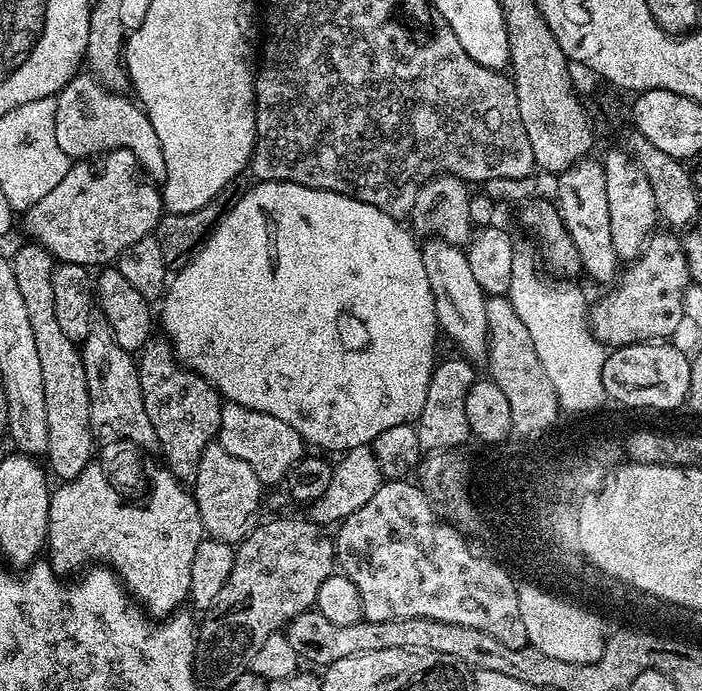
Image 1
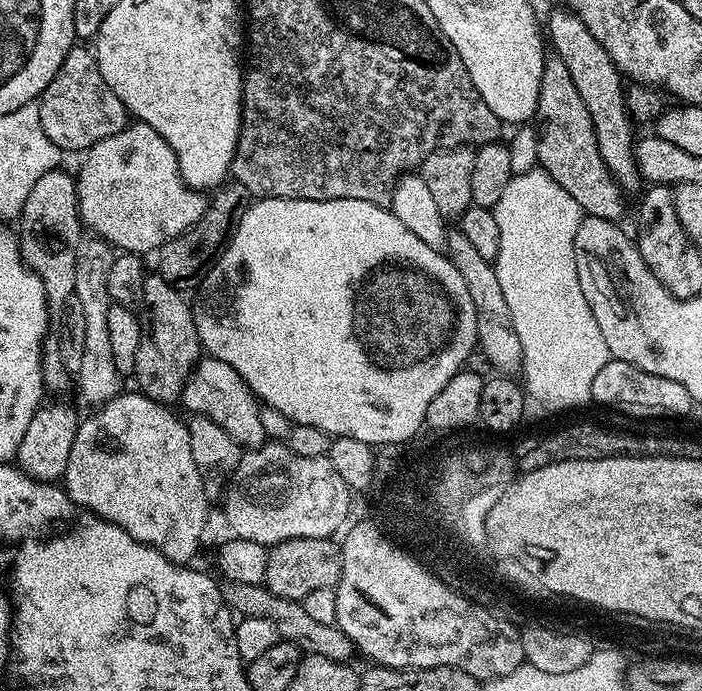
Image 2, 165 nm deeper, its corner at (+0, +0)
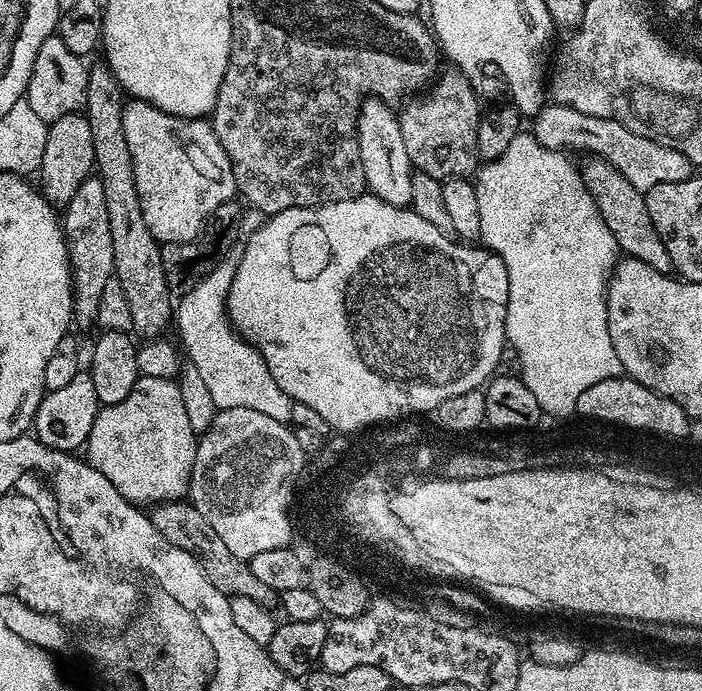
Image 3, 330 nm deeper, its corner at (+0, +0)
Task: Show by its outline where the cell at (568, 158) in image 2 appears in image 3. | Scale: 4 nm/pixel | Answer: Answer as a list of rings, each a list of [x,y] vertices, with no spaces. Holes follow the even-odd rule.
[[[589,155],[585,160],[588,161],[579,165],[580,177],[584,179],[586,190],[590,190],[590,198],[594,198],[594,206],[598,206],[598,214],[602,214],[602,222],[606,222],[610,234],[614,234],[617,249],[624,256],[632,256],[638,262],[646,262],[646,266],[654,266],[654,270],[671,273],[670,254],[666,254],[666,246],[662,238],[658,238],[654,222],[650,222],[645,193],[630,186],[630,181],[600,156]]]

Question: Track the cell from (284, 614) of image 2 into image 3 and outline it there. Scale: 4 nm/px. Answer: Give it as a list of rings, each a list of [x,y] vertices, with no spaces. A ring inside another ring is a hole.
[[[169,501],[167,504],[155,507],[150,515],[154,530],[158,530],[158,534],[162,534],[162,538],[166,538],[166,542],[170,542],[170,546],[178,546],[178,550],[186,550],[186,554],[193,556],[198,562],[202,574],[206,574],[206,578],[210,578],[210,586],[217,588],[223,596],[250,598],[253,602],[258,602],[267,608],[275,609],[277,607],[278,593],[270,590],[270,586],[266,586],[266,582],[261,582],[254,575],[254,570],[250,570],[248,561],[234,558],[234,554],[230,554],[230,550],[226,550],[226,546],[222,546],[222,538],[218,538],[218,534],[214,534],[214,526],[210,526],[210,522],[206,522],[206,518],[202,518],[202,514],[198,514],[198,510],[191,502]]]

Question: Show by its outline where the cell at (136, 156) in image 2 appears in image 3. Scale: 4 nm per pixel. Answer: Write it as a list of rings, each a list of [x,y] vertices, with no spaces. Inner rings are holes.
[[[132,98],[122,110],[122,130],[126,134],[126,146],[130,146],[134,178],[146,226],[150,226],[150,234],[154,234],[161,244],[181,244],[196,239],[210,214],[214,214],[222,202],[237,195],[230,158],[226,158],[226,150],[222,150],[222,142],[218,142],[207,119],[172,116],[150,102]]]

